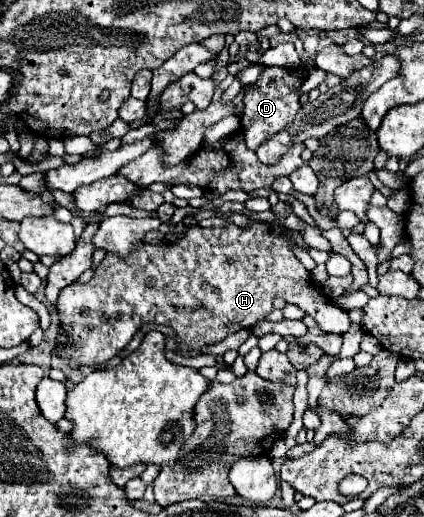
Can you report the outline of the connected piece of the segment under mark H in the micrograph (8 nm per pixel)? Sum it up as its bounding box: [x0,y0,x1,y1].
[57,222,351,368]

